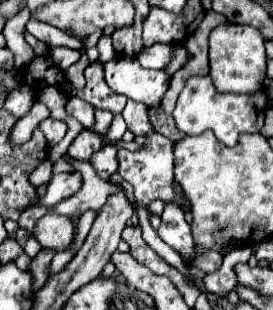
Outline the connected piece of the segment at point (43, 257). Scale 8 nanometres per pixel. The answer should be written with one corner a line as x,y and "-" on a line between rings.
40,249
38,255
32,259
32,265
30,265
30,273
34,273
34,291
46,283
48,279
48,267
50,267
50,261
54,257
54,249

